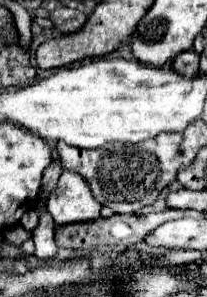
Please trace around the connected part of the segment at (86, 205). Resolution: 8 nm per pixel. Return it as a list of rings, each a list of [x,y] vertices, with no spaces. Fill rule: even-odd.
[[[72,171],[60,175],[56,189],[46,199],[46,209],[58,227],[100,217],[100,205],[94,201],[88,183]]]

